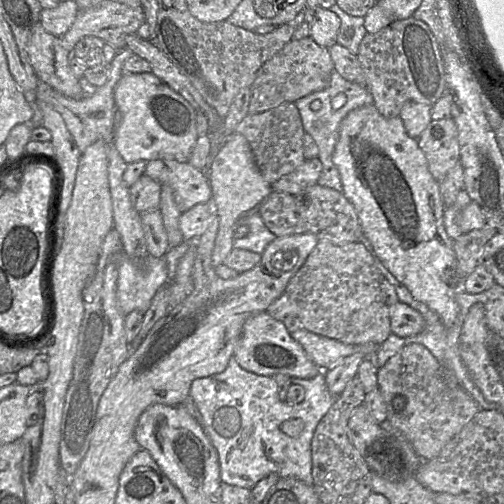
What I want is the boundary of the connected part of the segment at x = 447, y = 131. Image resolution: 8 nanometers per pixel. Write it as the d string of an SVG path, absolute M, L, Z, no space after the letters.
M452 118L432 119L417 143L425 154L431 175L438 182L460 163L458 132Z

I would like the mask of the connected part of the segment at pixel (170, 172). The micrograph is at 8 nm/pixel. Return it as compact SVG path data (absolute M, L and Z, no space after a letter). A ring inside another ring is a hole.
M174 159L150 160L144 174L173 190L181 213L200 203L212 203L212 191L206 171L195 168L189 162Z

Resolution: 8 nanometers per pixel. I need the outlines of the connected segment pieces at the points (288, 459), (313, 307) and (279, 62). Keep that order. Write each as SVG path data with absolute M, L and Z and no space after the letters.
M233 357L223 372L192 381L190 397L202 417L202 427L217 451L222 483L251 489L262 478L275 473L280 478L292 477L313 485L312 438L318 423L338 396L328 390L324 370L310 379L290 379L292 384L301 385L305 390L305 398L299 404L281 401L277 384L272 377L244 370Z
M319 240L289 281L283 294L269 305L266 312L281 321L289 333L305 329L345 344L380 345L391 334L389 307L384 302L380 289L383 277L375 266L372 255L361 242L336 245L327 240Z
M311 37L289 41L256 73L255 80L250 86L248 113L261 113L284 102L294 103L313 92L326 89L333 69L334 64L328 48L318 45Z

